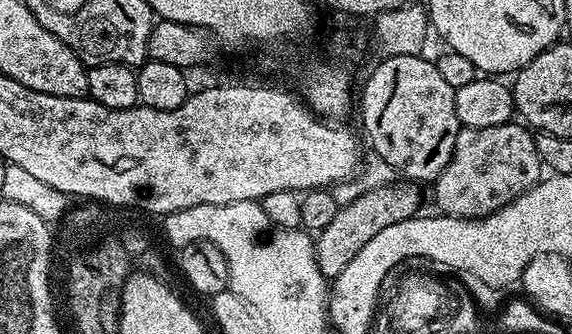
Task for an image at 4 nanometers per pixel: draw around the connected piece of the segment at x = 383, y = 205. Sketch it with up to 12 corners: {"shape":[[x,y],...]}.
{"shape":[[411,181],[344,202],[314,236],[334,281],[381,229],[420,214]]}

